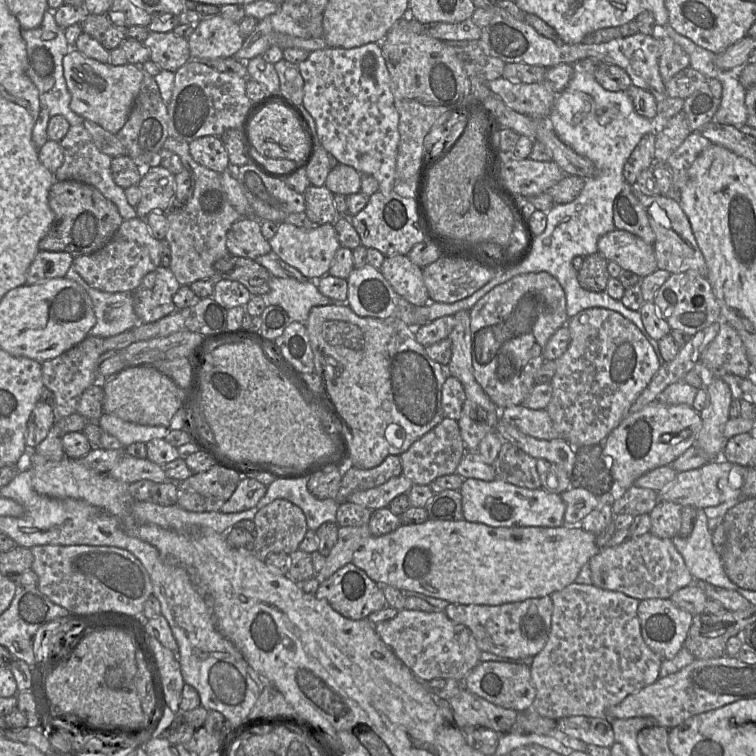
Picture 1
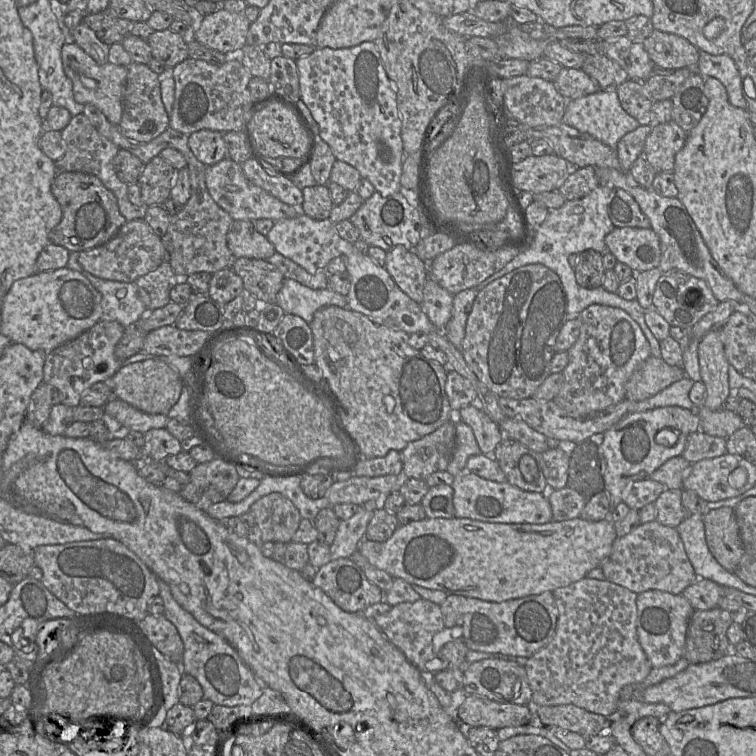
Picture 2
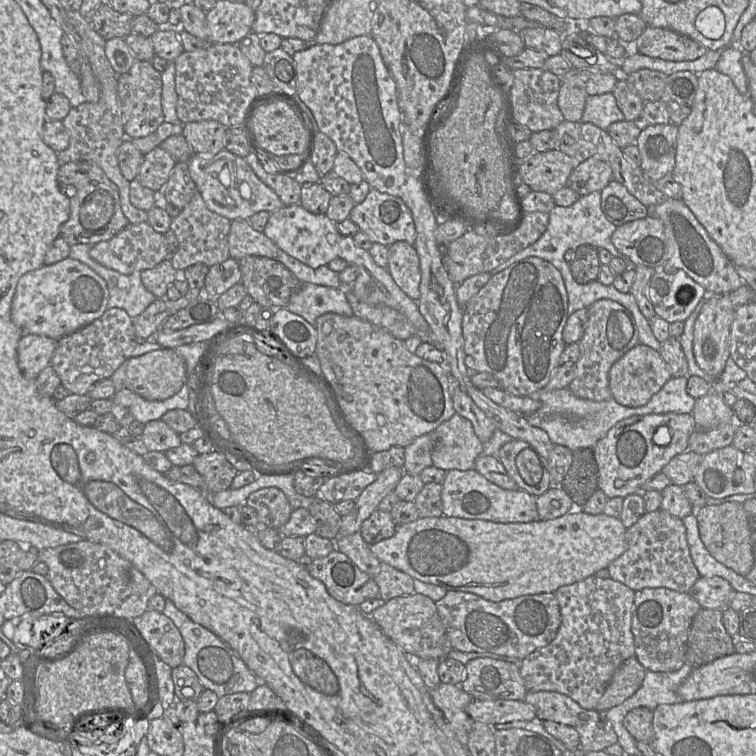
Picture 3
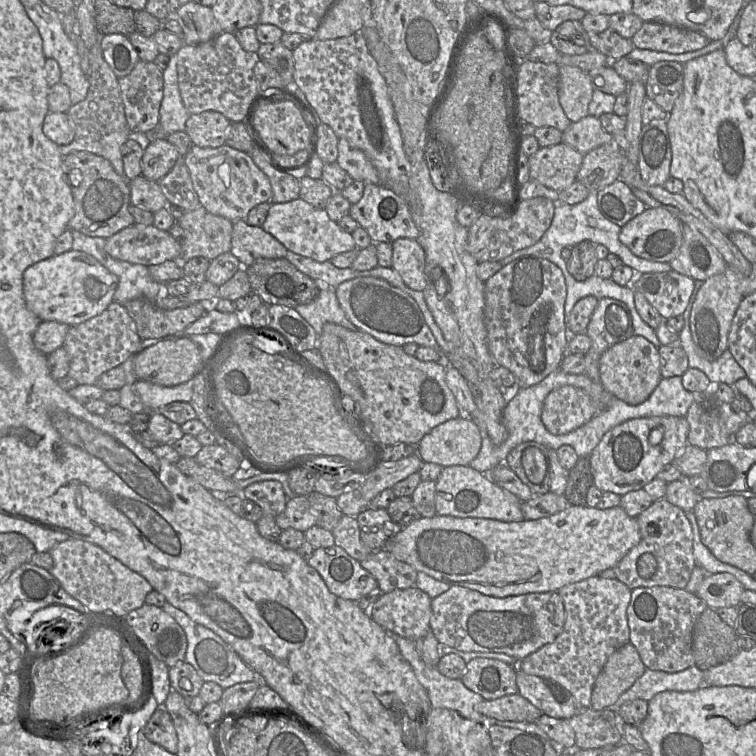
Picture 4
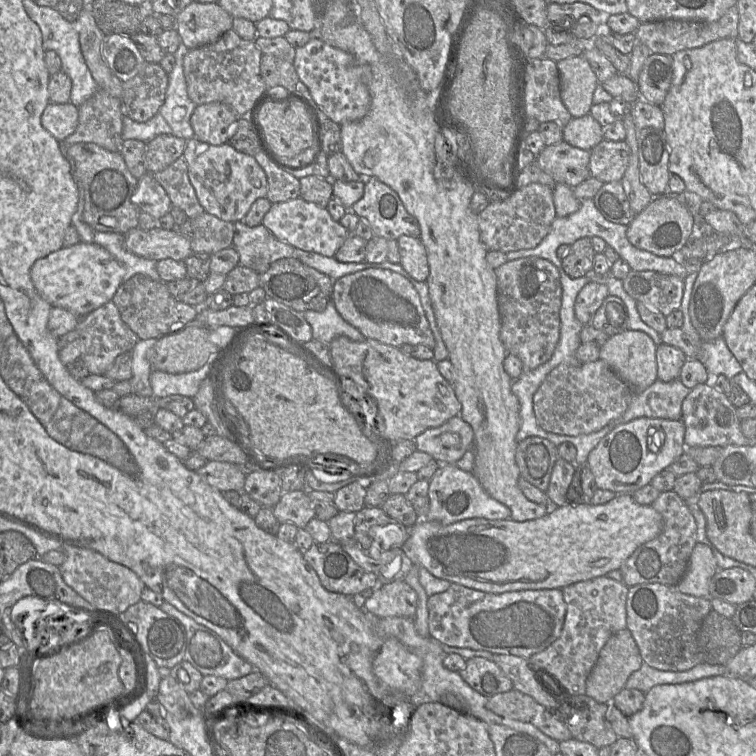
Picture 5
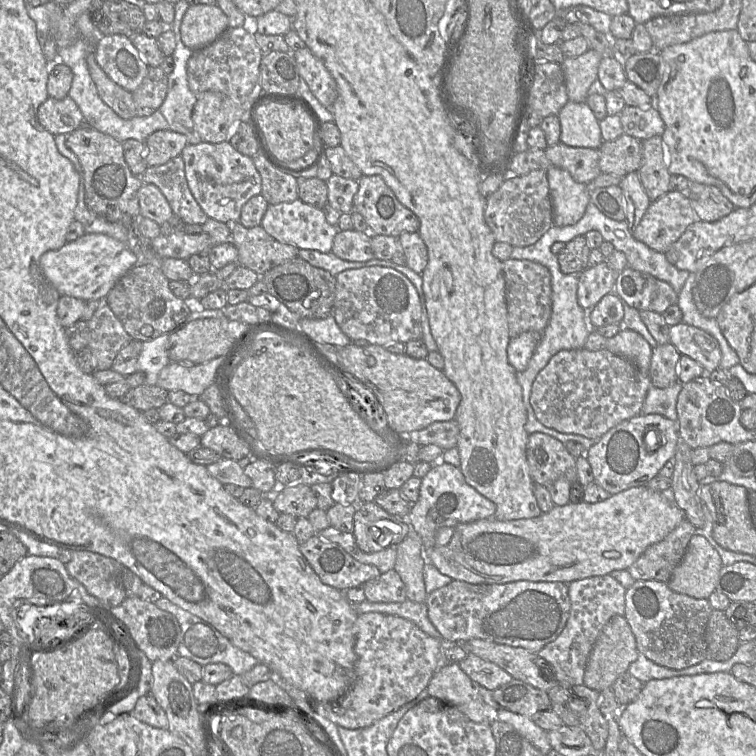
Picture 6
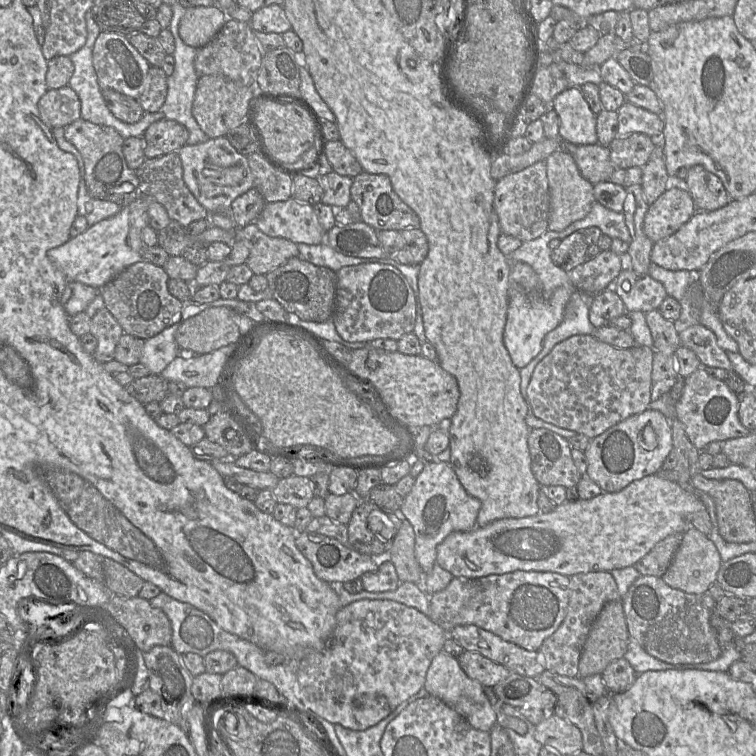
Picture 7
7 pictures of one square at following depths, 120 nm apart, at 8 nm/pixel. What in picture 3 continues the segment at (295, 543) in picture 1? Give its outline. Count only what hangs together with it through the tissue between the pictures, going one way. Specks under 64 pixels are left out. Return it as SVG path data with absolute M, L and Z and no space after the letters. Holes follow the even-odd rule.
M276 487L252 492L245 504L256 510L260 526L276 530L288 522L293 511L283 491Z

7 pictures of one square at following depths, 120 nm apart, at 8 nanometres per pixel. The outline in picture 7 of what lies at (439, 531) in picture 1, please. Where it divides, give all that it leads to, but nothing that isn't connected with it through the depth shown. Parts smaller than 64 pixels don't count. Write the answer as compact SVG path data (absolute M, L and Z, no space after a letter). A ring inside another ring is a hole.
M651 474L641 479L634 480L619 492L602 492L598 496L588 499L579 499L576 502L565 502L557 505L555 509L549 513L539 513L535 516L523 518L504 518L495 520L483 527L475 527L473 530L467 532L452 532L450 533L436 548L437 564L450 572L454 577L468 577L479 578L489 575L501 575L514 571L538 571L538 572L555 572L568 577L575 574L585 574L589 572L612 571L615 569L625 568L635 565L642 557L644 557L658 542L667 536L683 532L691 527L693 515L705 506L702 501L694 493L689 493L684 490L677 482L661 478L657 474Z

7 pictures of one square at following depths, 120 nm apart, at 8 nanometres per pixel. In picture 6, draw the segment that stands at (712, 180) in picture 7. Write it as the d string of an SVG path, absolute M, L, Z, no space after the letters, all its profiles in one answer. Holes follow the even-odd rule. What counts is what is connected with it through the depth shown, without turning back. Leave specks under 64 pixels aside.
M691 182L686 194L701 221L715 222L736 208L719 188L712 185Z

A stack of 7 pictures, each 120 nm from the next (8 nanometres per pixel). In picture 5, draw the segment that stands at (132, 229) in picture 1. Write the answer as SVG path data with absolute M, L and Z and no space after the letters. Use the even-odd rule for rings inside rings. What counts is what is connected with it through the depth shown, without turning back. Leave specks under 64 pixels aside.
M133 228L124 234L127 251L154 261L173 259L184 261L193 252L191 240L173 230Z

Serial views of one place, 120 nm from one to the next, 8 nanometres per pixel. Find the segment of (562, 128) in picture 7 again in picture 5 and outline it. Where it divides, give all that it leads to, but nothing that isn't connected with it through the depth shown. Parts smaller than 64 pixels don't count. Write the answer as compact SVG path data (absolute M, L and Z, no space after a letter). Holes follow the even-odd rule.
M590 113L572 117L563 128L563 140L583 150L591 151L603 139L603 127Z

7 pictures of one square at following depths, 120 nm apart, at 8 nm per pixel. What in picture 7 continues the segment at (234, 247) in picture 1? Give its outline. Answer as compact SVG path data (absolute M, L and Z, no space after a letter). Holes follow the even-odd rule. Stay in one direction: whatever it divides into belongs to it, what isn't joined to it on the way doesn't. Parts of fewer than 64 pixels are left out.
M253 222L233 230L233 240L241 240L250 250L247 266L254 274L266 275L289 258L299 255L297 244L264 234Z

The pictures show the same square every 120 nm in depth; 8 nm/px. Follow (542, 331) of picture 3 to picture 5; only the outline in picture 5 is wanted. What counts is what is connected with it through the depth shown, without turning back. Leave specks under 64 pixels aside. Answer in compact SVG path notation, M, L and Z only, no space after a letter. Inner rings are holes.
M525 257L516 259L513 261L508 261L501 265L500 267L495 269L496 274L496 294L497 294L497 304L498 304L498 311L500 315L500 340L503 343L506 349L507 354L513 354L517 356L523 366L523 372L529 372L537 367L541 366L542 364L546 363L553 355L555 348L558 344L559 337L560 337L560 308L562 302L562 286L560 282L560 274L558 269L548 260L538 257Z

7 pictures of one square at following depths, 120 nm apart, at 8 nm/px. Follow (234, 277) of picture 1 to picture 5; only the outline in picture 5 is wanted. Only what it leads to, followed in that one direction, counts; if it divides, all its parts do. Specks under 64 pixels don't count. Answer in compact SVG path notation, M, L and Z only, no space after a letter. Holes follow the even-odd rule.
M294 257L278 259L270 264L264 273L259 274L259 286L263 288L267 298L272 298L299 312L306 310L322 312L332 300L333 282L328 275Z

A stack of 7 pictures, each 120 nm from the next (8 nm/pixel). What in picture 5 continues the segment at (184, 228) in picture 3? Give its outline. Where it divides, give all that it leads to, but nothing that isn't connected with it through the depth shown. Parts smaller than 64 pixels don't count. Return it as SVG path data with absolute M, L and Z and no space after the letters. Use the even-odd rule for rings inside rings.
M205 211L198 217L189 220L192 223L192 252L212 255L222 249L232 247L233 222L223 221Z

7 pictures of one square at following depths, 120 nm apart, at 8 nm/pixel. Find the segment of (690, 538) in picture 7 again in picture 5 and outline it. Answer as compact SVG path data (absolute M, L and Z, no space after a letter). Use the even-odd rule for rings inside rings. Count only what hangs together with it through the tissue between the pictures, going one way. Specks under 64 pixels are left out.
M697 542L691 553L687 570L677 584L677 588L684 594L710 598L710 582L718 570L718 563L711 548Z

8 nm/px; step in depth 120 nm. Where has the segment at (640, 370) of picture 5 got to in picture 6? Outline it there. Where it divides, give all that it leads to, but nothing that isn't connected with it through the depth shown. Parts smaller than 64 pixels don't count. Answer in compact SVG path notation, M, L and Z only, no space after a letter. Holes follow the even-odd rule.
M621 329L608 339L606 349L632 361L642 372L649 373L653 348L638 332Z

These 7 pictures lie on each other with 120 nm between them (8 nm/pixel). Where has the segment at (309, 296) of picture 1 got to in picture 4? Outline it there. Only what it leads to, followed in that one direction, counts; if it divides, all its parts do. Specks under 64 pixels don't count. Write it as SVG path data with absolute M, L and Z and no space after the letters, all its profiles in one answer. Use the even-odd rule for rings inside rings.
M320 285L318 296L308 304L296 306L295 310L313 327L318 336L327 322L338 324L349 330L357 329L339 305L335 287Z

